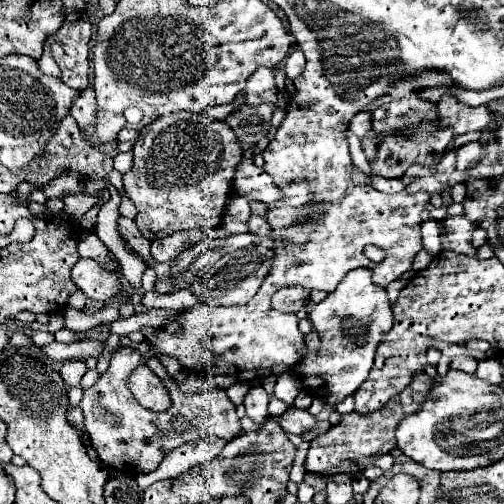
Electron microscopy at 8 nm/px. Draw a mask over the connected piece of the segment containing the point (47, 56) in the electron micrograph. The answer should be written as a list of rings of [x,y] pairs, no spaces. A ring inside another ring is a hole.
[[[48,36],[43,47],[43,53],[41,59],[39,59],[39,69],[45,73],[45,75],[53,75],[53,77],[59,77],[59,67],[55,65],[55,59],[52,57],[50,49],[50,41],[52,36]]]

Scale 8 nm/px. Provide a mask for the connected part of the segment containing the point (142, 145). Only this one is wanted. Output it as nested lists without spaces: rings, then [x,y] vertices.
[[[177,111],[157,117],[149,123],[133,145],[133,167],[123,175],[123,185],[129,199],[137,207],[135,223],[149,241],[167,237],[181,229],[211,229],[221,223],[225,197],[231,193],[235,167],[239,165],[243,149],[225,121],[213,121],[205,113]]]

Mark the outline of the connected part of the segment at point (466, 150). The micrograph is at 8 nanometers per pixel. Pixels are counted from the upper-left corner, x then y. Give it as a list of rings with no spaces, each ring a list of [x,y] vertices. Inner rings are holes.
[[[473,141],[473,143],[467,143],[463,147],[457,149],[457,169],[467,169],[471,165],[475,165],[481,155],[483,155],[483,145],[479,141]]]

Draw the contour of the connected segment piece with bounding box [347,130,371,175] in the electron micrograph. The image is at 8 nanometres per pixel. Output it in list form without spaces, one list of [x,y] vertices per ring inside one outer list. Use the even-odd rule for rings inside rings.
[[[347,130],[347,140],[355,168],[365,174],[371,175],[371,167],[363,152],[360,139],[354,133]]]

